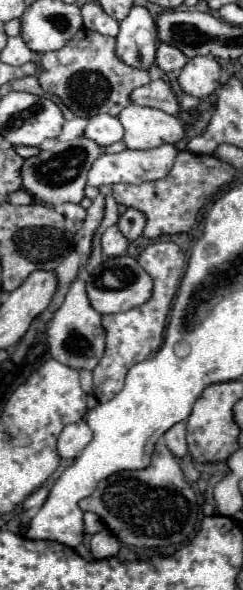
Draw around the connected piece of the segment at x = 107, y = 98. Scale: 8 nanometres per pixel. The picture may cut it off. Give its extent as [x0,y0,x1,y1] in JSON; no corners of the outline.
[39,28,151,118]

